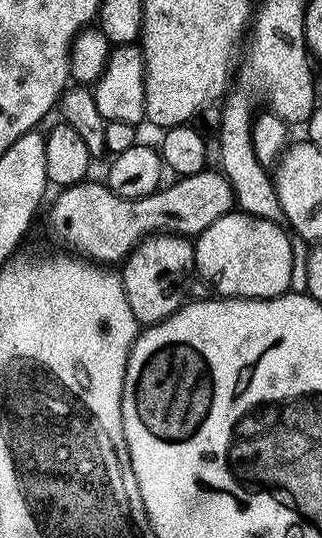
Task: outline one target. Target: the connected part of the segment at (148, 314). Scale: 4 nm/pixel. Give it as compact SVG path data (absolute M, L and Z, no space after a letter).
M162 232L142 239L119 269L126 302L130 302L130 310L134 310L137 325L157 324L178 311L186 300L184 283L188 275L193 275L195 267L195 245L184 236Z

